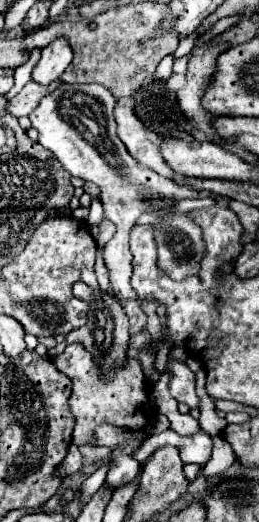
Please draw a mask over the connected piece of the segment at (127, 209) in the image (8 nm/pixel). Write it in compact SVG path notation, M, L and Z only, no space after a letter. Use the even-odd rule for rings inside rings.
M59 84L51 94L43 96L43 100L39 100L37 108L29 114L29 120L33 124L33 128L39 132L39 144L43 148L47 148L59 162L65 170L69 170L71 176L77 176L77 178L83 178L87 182L93 182L101 188L101 204L105 208L105 216L117 226L117 232L115 236L105 244L105 252L103 252L103 258L105 258L105 268L109 270L109 282L111 282L111 294L113 298L117 298L119 302L125 302L125 300L137 300L139 306L147 315L146 328L151 334L152 342L154 346L158 348L158 340L162 336L162 326L164 320L157 314L158 303L147 302L139 300L137 294L133 294L133 288L131 288L131 252L129 252L129 230L135 226L137 218L149 208L149 202L157 200L159 196L165 196L165 204L171 202L171 198L175 196L175 200L183 200L183 198L205 198L209 196L209 192L197 192L193 188L185 188L185 186L177 186L173 180L169 178L163 178L159 176L157 172L149 170L149 168L143 168L137 164L137 160L127 152L125 144L119 140L115 128L115 116L113 116L113 106L115 106L115 98L113 94L101 86L101 84Z

